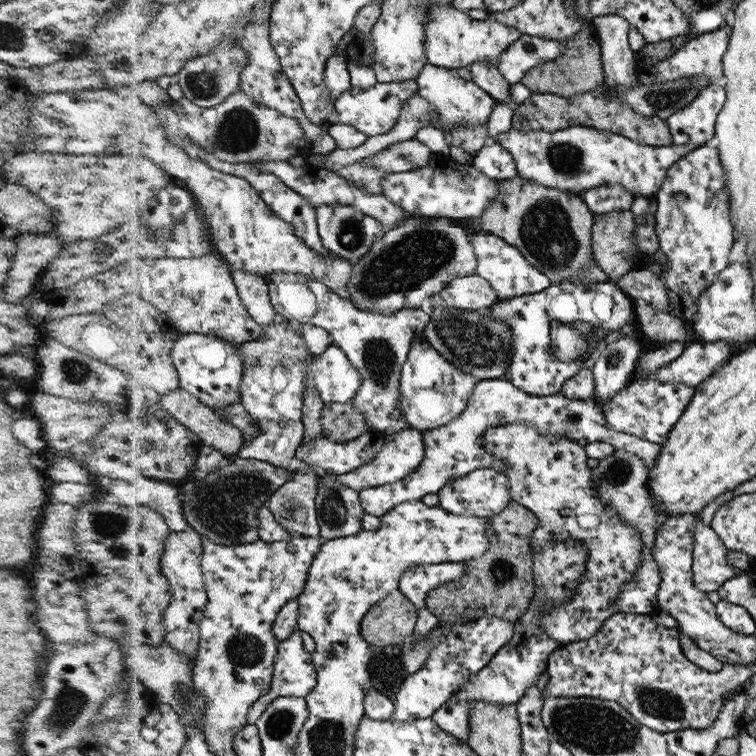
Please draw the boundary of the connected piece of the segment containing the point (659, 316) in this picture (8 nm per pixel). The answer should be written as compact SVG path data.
M638 298L633 300L635 317L642 332L648 340L666 344L671 342L689 342L686 339L686 330L684 330L684 321L671 316L666 311L660 311L649 305L644 300Z

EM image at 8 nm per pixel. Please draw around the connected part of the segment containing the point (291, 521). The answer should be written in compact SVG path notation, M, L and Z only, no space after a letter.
M308 462L301 463L298 470L293 471L293 478L282 486L280 490L270 498L268 506L278 518L278 522L282 523L288 531L294 532L297 535L305 536L321 536L322 527L318 521L317 498L320 492L320 481L322 475L326 475L328 471L320 467L312 466Z

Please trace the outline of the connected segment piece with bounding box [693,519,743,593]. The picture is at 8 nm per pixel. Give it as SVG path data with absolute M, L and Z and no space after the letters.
M698 520L694 532L693 580L706 593L718 590L732 577L742 574L729 560L729 550L711 525Z

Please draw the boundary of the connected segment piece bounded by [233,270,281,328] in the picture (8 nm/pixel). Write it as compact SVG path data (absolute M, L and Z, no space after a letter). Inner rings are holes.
M234 270L233 273L242 299L257 322L266 328L281 318L272 303L271 289L264 276L246 270Z

